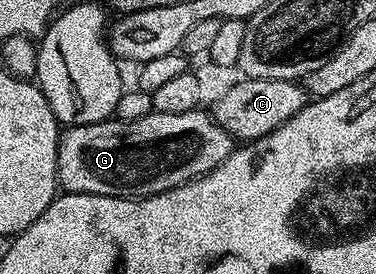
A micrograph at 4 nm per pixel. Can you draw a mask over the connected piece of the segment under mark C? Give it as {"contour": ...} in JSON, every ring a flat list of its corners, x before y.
{"contour":[[242,78,239,79,239,81,239,84,232,85,231,88,215,102,214,108,212,107,214,121,238,142,259,140,268,134,272,134,272,130,284,126,284,122,288,122,288,118,300,114,300,110,308,103,308,93,305,87,297,80,273,80,272,78,256,78,252,80]]}

